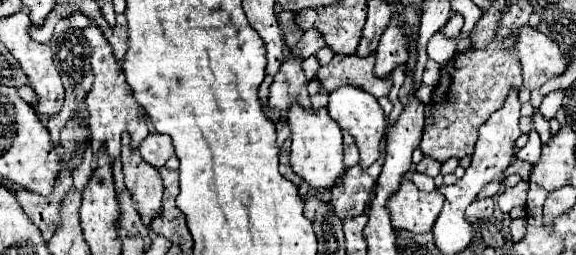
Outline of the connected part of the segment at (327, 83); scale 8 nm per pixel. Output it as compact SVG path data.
M336 54L330 64L318 70L318 80L328 92L332 92L336 86L352 84L376 98L388 96L392 88L392 78L376 78L374 60L374 54L370 54L368 58L360 58L358 54Z

